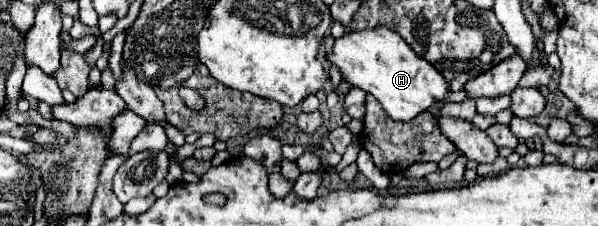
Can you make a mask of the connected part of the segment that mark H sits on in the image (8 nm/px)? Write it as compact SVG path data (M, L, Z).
M387 26L345 32L341 38L335 38L333 50L327 52L325 58L341 72L341 78L345 78L349 86L373 94L395 122L413 120L433 106L433 102L449 94L447 80L429 62L419 58L411 46Z

